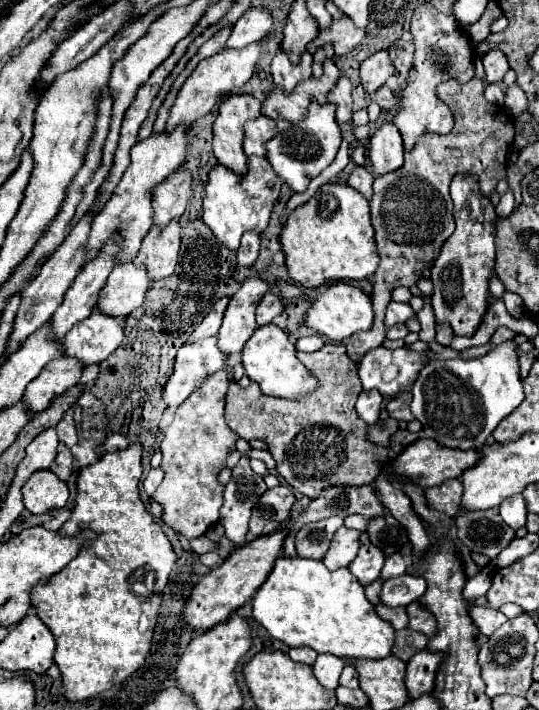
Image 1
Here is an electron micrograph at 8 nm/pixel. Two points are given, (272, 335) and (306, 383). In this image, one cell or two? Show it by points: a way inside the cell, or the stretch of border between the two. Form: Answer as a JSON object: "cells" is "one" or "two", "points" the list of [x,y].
{"cells":"one","points":[[277,362]]}

